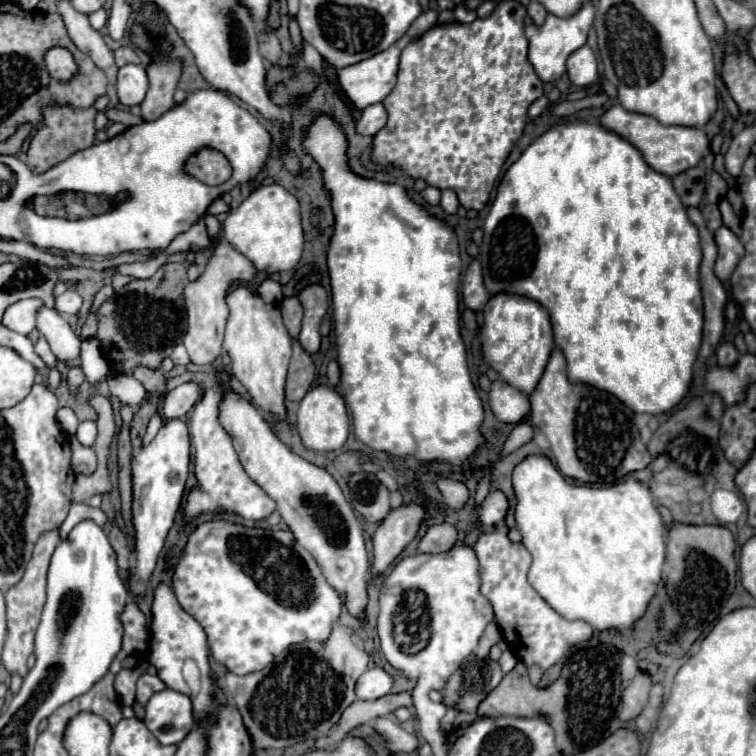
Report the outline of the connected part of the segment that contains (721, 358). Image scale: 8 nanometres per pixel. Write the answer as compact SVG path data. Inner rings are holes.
M721 343L717 349L717 365L719 367L733 367L739 359L739 353L733 343Z

